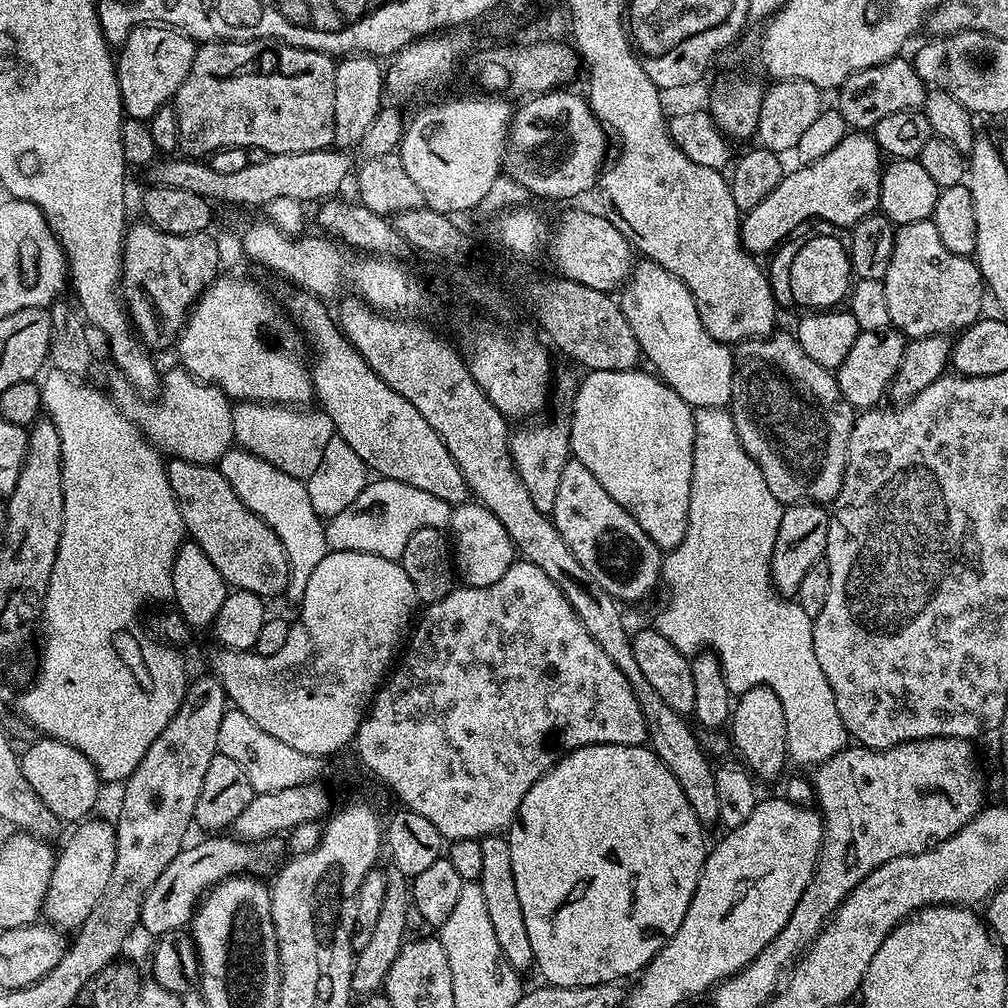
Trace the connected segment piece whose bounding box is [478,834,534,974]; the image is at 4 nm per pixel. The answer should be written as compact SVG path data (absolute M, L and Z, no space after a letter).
M500 834L483 837L483 839L480 840L480 845L482 846L482 874L480 875L478 883L482 890L482 899L486 901L486 911L490 914L490 923L494 925L494 934L498 938L498 946L502 946L502 954L506 958L506 962L510 962L510 966L515 972L521 974L527 973L527 968L531 969L534 964L534 950L530 950L530 937L526 931L526 918L522 918L522 906L518 903L518 885L514 882L514 866L510 862L510 846L508 845L507 839Z

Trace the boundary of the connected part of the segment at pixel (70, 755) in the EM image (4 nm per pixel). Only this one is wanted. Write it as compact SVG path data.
M36 738L28 748L28 753L21 755L20 766L31 789L57 815L61 822L76 820L80 822L91 813L95 806L95 799L102 783L96 773L95 766L74 746L61 740L51 738Z

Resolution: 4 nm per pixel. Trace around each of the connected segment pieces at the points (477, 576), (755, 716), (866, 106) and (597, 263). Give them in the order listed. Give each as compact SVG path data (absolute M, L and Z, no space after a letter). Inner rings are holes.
M478 502L457 505L452 511L448 530L449 533L452 532L450 544L454 570L465 587L481 588L493 585L502 578L509 566L515 563L516 551L501 520L495 518L487 507Z
M751 688L739 693L730 717L732 728L732 744L740 754L743 767L753 777L761 776L764 780L772 780L784 768L784 760L789 759L788 735L786 734L786 714L782 710L782 702L778 702L778 694L769 688Z
M899 56L876 67L853 72L850 78L841 84L837 95L836 107L843 120L855 131L869 131L874 125L898 110L921 109L928 93L924 80L919 78L915 65L905 57Z
M572 208L562 213L556 229L553 232L551 229L550 244L551 240L552 260L563 279L573 280L582 286L594 286L594 290L609 294L615 293L622 282L628 279L634 249L628 239L599 211Z

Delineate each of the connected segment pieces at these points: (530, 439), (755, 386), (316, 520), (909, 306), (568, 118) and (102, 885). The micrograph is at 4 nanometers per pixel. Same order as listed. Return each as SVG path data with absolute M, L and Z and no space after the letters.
M567 415L564 416L556 416L553 418L553 420L540 420L537 419L535 422L537 424L532 424L529 426L529 428L520 428L511 433L509 442L508 442L508 448L512 452L512 461L514 462L514 466L518 470L518 474L522 478L522 486L526 486L526 491L530 493L530 499L533 500L534 506L538 506L538 510L542 510L543 512L552 513L554 510L554 502L558 498L558 481L562 478L562 470L565 468L566 465L568 465L569 459L570 459L570 453L572 450L572 443L570 442L570 420Z
M780 331L755 340L741 340L735 345L730 401L734 430L746 454L750 454L758 470L762 470L762 478L766 478L770 494L774 494L781 504L811 502L828 506L835 501L842 486L854 410L846 398L842 398L835 375L829 369L818 366L818 362L806 354L791 331Z
M239 446L229 448L218 461L218 467L226 482L230 482L230 486L238 494L238 498L242 498L245 506L254 514L258 514L258 518L262 518L262 522L266 522L266 526L270 526L274 534L280 536L288 555L294 588L296 584L295 595L301 598L306 594L306 582L310 582L314 566L318 566L318 562L322 562L322 558L330 551L324 533L325 521L311 505L305 481L283 473L278 466L271 465Z
M931 220L901 224L896 228L894 254L890 254L890 270L886 270L883 282L886 306L892 319L891 327L895 331L903 332L905 337L952 334L981 319L980 307L984 304L984 296L986 300L986 285L980 267L977 266L975 259L946 250Z
M568 91L541 92L525 99L512 117L502 172L525 187L533 197L568 200L591 188L593 191L606 164L604 151L608 148L609 137L604 125L597 120L583 95L575 96Z
M88 818L77 828L80 829L65 842L64 849L62 847L59 849L54 874L50 874L50 886L46 890L46 898L44 899L43 919L61 930L75 930L82 922L86 922L86 914L90 914L90 910L94 910L98 898L102 898L102 890L106 890L106 882L110 882L110 870L114 870L115 827L102 819Z

